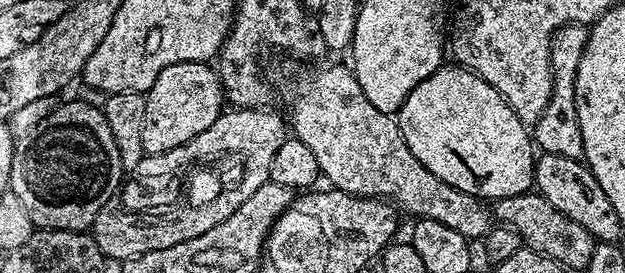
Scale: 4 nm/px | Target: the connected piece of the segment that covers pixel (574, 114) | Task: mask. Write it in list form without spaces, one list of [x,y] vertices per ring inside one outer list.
[[[564,25],[557,31],[551,43],[551,71],[553,72],[553,94],[539,115],[537,122],[531,127],[533,144],[541,153],[563,155],[563,159],[581,161],[585,156],[583,135],[579,129],[579,111],[575,105],[575,85],[579,61],[583,59],[590,26]]]

